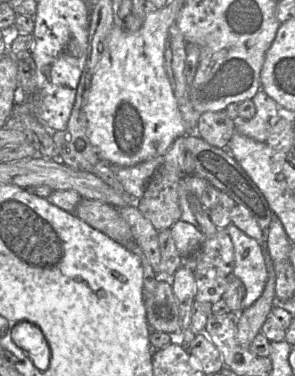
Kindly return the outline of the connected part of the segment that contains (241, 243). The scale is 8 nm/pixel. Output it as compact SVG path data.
M235 225L226 228L233 247L235 265L233 274L239 278L246 288L246 295L242 300L242 310L249 308L262 295L268 272L260 243L246 235Z

